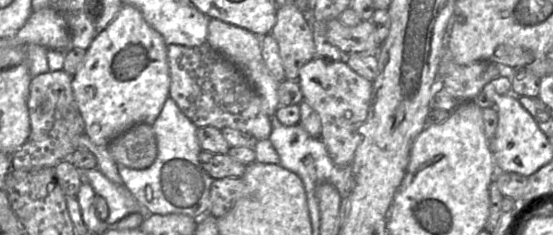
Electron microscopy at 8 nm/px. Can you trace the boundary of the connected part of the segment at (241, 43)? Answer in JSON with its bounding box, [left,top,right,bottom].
[207,19,280,118]

